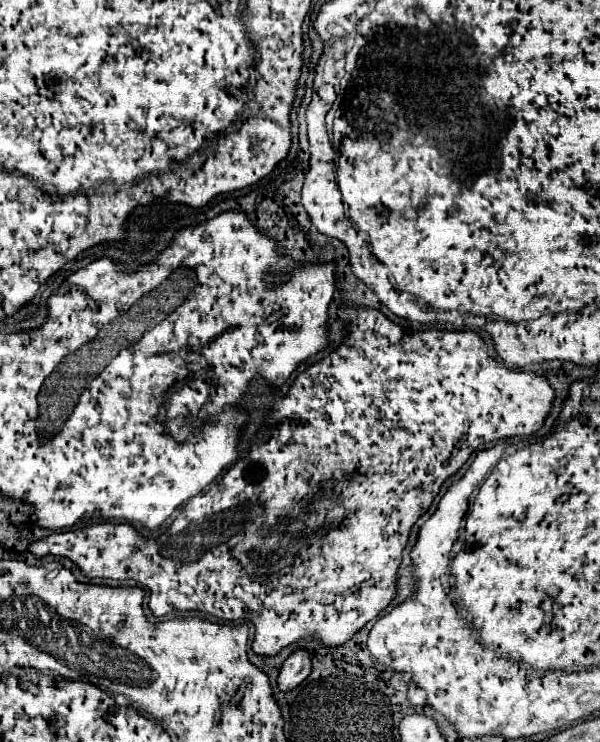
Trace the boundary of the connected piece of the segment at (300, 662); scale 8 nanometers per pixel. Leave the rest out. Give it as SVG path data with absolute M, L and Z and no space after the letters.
M293 651L285 663L281 665L277 685L281 691L291 691L295 689L311 671L311 661L307 651Z

